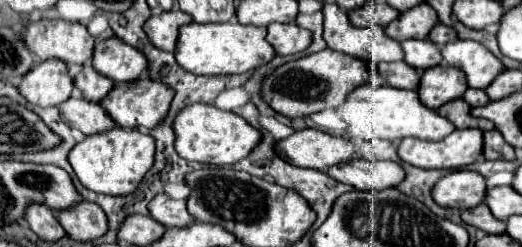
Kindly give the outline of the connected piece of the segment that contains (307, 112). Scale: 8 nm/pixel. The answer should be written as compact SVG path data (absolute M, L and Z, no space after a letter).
M327 48L323 52L287 62L271 72L263 82L263 98L271 108L275 108L275 112L287 118L305 118L327 108L339 108L351 90L369 82L371 70L373 66L369 62Z

